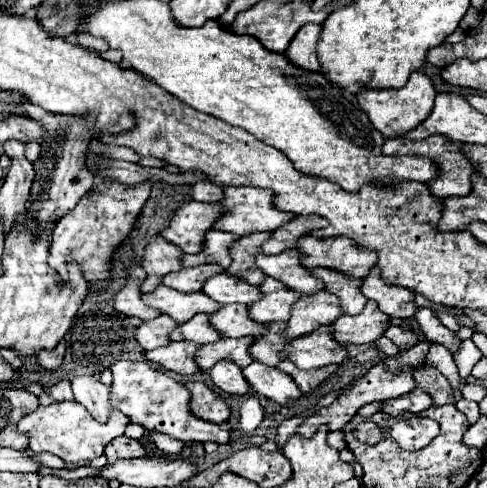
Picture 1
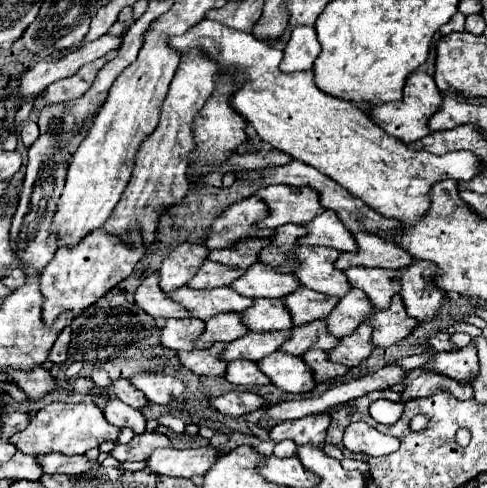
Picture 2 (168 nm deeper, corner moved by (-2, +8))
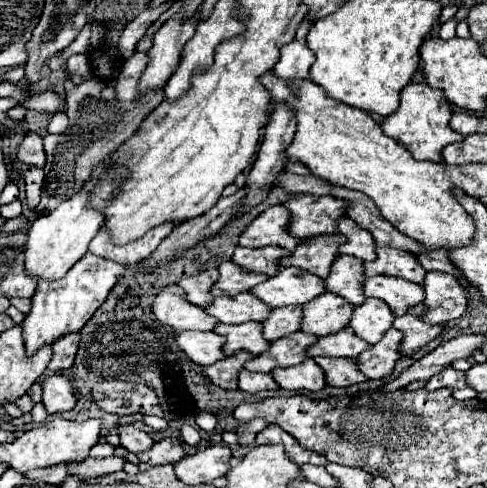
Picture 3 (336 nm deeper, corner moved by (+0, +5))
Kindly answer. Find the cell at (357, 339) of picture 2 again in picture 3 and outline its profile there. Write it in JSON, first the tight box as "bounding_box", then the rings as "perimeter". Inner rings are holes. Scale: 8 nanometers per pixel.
{"bounding_box":[357,329,403,379],"perimeter":[[[389,329],[379,343],[371,345],[367,351],[363,351],[363,355],[357,357],[359,369],[363,369],[363,373],[369,379],[389,377],[393,373],[395,363],[401,359],[401,351],[399,351],[401,341],[403,341],[403,333],[397,329]]]}

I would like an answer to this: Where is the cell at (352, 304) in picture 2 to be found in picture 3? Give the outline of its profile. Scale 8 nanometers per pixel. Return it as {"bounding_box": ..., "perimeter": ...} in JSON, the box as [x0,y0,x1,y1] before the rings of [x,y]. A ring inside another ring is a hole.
{"bounding_box":[349,299,395,343],"perimeter":[[[367,299],[367,303],[355,307],[349,325],[367,343],[377,343],[381,341],[385,331],[391,329],[393,321],[395,321],[395,315],[387,307],[387,303],[379,299]]]}

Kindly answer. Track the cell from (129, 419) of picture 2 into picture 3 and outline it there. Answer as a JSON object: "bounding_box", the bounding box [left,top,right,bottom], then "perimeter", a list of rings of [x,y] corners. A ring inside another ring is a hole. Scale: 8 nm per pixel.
{"bounding_box":[119,425,153,453],"perimeter":[[[121,425],[119,427],[119,437],[121,437],[121,445],[129,451],[129,453],[143,453],[143,451],[147,451],[147,449],[151,449],[153,447],[153,439],[147,435],[147,433],[143,433],[143,431],[139,431],[139,429],[135,429],[133,425]]]}

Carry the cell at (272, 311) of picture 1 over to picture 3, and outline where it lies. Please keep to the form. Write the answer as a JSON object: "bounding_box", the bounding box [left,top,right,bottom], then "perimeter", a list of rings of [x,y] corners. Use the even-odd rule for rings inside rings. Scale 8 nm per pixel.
{"bounding_box":[301,293,353,337],"perimeter":[[[325,293],[325,295],[319,295],[319,299],[313,299],[311,303],[305,305],[301,329],[305,333],[325,337],[345,329],[351,321],[351,315],[353,315],[351,303],[347,303],[339,295]]]}

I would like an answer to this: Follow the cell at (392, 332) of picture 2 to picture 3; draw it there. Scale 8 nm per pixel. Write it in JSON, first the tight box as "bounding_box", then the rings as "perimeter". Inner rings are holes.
{"bounding_box":[393,313,445,355],"perimeter":[[[411,313],[397,317],[395,323],[393,323],[393,327],[405,333],[405,339],[401,343],[401,351],[405,355],[417,353],[421,347],[425,347],[427,343],[431,343],[435,337],[439,337],[443,333],[443,329],[445,329],[445,325],[425,323],[423,319],[419,319],[419,317],[411,315]]]}

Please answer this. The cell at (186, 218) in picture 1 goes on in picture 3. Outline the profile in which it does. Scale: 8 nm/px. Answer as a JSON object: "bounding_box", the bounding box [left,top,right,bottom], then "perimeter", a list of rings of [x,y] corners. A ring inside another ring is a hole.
{"bounding_box":[239,205,301,251],"perimeter":[[[283,205],[269,207],[265,213],[261,213],[239,237],[239,245],[243,247],[267,247],[277,245],[285,247],[289,251],[295,251],[297,245],[301,245],[301,239],[295,239],[289,235],[289,211]]]}

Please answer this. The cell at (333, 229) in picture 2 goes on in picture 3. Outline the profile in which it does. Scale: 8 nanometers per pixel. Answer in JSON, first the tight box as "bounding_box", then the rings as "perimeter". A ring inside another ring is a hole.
{"bounding_box":[339,219,377,261],"perimeter":[[[339,219],[339,233],[347,235],[347,245],[341,247],[341,253],[353,255],[361,261],[373,261],[377,257],[373,235],[367,229],[361,229],[353,219]]]}

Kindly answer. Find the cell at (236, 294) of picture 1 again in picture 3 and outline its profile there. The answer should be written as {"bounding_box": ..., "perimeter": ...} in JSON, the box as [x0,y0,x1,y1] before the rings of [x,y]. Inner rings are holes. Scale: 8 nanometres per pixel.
{"bounding_box":[251,267,327,307],"perimeter":[[[281,267],[275,277],[269,277],[251,293],[271,307],[283,307],[283,305],[309,303],[315,297],[323,295],[325,291],[327,291],[325,279],[311,275],[309,271],[303,269]]]}

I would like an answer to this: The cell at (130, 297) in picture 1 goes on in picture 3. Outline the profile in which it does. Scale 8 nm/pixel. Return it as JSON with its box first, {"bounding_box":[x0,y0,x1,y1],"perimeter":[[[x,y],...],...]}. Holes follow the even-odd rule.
{"bounding_box":[153,285,219,331],"perimeter":[[[171,285],[159,293],[153,303],[155,317],[161,323],[171,325],[175,331],[213,331],[219,321],[205,309],[189,303],[183,293],[185,291],[179,285]]]}

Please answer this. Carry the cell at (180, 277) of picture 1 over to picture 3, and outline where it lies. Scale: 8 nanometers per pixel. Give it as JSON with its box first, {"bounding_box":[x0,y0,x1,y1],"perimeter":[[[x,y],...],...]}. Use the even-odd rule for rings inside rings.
{"bounding_box":[215,261,267,295],"perimeter":[[[233,261],[221,263],[219,273],[221,273],[221,277],[219,277],[217,285],[215,285],[217,295],[239,295],[239,293],[251,291],[255,285],[259,285],[259,283],[263,283],[267,279],[267,275],[243,271]]]}

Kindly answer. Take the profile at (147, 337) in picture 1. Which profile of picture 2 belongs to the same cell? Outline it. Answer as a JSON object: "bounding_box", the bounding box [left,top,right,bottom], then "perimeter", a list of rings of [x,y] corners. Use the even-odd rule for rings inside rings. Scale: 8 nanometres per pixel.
{"bounding_box":[159,318,205,350],"perimeter":[[[167,318],[165,326],[159,330],[161,344],[171,350],[189,350],[193,346],[193,336],[201,332],[205,324],[197,318]]]}

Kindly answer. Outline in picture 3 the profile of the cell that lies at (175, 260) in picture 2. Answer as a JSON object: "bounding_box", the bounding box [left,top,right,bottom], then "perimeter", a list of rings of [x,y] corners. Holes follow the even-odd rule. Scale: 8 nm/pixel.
{"bounding_box":[179,269,219,307],"perimeter":[[[207,269],[199,275],[191,275],[191,277],[185,277],[179,281],[179,285],[185,289],[187,293],[187,301],[199,305],[199,307],[207,307],[213,303],[213,295],[211,295],[211,289],[213,285],[217,283],[219,279],[219,271],[217,269]]]}

